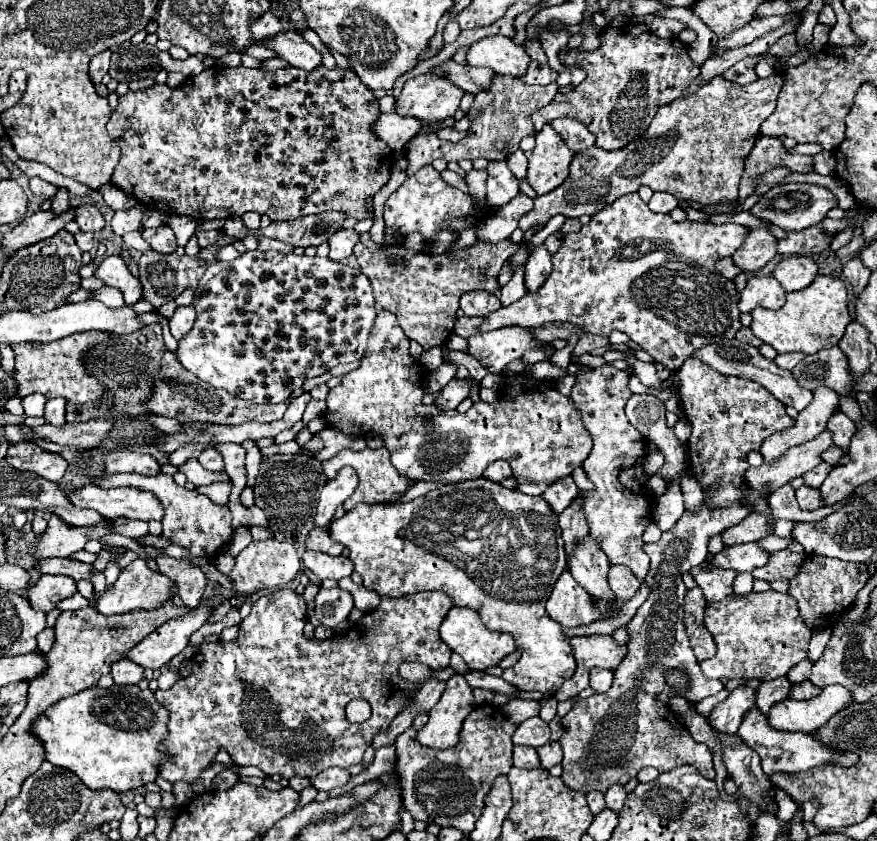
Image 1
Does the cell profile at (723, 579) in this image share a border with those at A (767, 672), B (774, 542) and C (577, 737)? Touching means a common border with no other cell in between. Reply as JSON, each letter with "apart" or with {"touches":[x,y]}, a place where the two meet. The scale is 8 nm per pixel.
{"A":{"touches":[720,599]},"B":"apart","C":{"touches":[700,564]}}

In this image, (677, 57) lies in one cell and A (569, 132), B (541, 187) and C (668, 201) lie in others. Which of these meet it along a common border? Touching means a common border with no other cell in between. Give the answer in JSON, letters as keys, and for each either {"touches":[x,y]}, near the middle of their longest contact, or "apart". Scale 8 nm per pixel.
{"A":{"touches":[578,121]},"B":{"touches":[542,127]},"C":"apart"}

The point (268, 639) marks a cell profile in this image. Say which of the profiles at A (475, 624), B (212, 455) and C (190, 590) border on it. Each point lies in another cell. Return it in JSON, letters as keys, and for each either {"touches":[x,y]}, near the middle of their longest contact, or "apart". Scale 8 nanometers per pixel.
{"A":{"touches":[439,631]},"B":"apart","C":"apart"}

